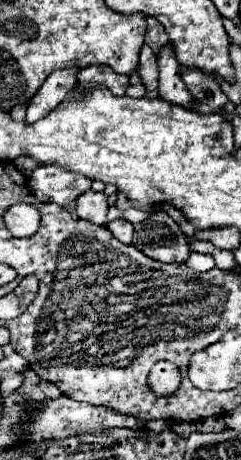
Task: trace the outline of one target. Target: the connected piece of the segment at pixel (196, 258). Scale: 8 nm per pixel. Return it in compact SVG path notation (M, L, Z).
M197 252L191 254L191 258L187 260L187 264L189 264L195 272L207 272L207 270L213 270L213 268L215 268L215 262L213 262L211 256L207 256L207 254L197 254Z

